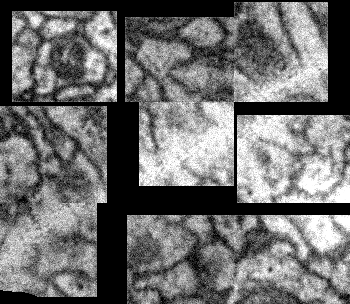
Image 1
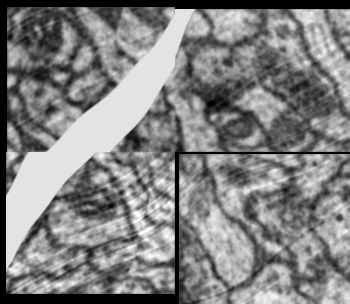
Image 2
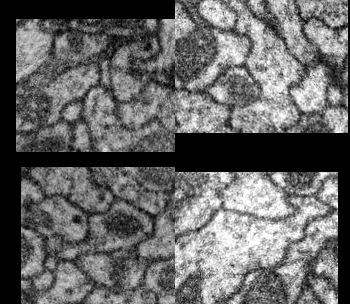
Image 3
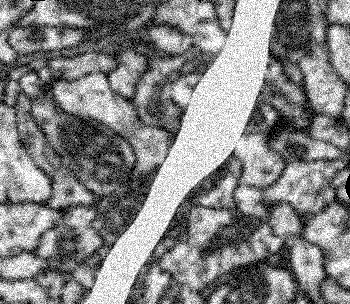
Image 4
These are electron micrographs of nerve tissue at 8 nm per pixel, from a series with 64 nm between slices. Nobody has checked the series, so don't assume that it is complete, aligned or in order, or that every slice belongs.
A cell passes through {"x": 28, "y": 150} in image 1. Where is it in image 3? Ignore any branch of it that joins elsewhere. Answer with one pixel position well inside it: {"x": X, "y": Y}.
{"x": 69, "y": 177}

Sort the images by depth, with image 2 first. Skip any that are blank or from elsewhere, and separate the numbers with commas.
2, 1, 4, 3

